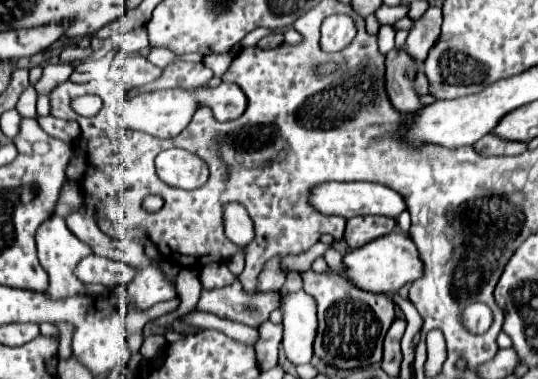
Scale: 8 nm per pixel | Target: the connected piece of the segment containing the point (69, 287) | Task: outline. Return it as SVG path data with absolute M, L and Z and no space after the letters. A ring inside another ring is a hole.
M51 215L37 231L37 249L39 249L39 261L43 265L43 269L47 271L47 275L51 275L51 283L45 291L47 297L51 297L53 301L57 299L67 299L67 297L75 297L75 295L89 295L85 285L77 279L75 275L75 265L93 253L93 249L83 243L81 239L77 239L65 225L63 217L59 215Z

